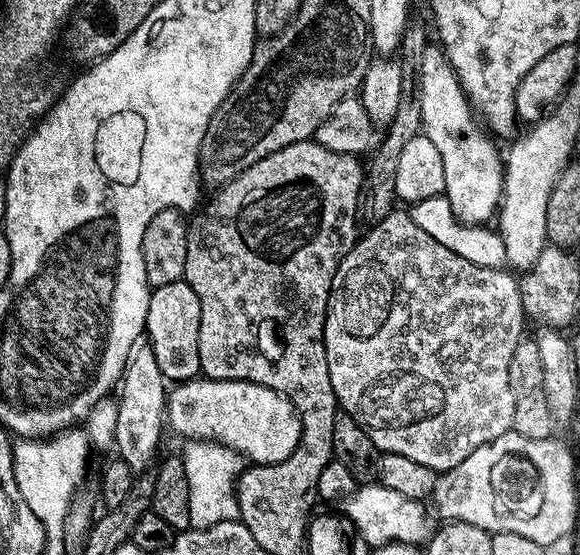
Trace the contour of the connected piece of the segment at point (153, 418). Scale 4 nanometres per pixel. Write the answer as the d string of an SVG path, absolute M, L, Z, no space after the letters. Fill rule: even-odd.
M140 341L131 350L131 357L121 376L117 402L119 412L113 444L114 454L125 461L132 473L142 473L156 462L159 438L165 432L165 380L161 369L157 369L157 357L150 342Z

